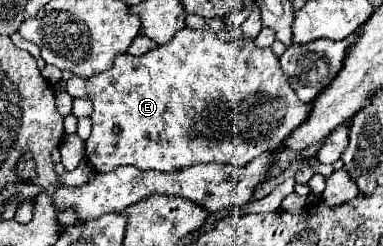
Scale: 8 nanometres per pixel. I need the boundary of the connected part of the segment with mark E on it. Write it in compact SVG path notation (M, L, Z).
M208 26L202 30L182 28L170 42L144 56L116 56L108 72L86 80L86 92L94 106L86 158L98 172L128 164L160 172L174 172L198 162L244 166L268 148L280 146L312 110L310 102L298 100L270 48L258 48L252 40L222 42Z

